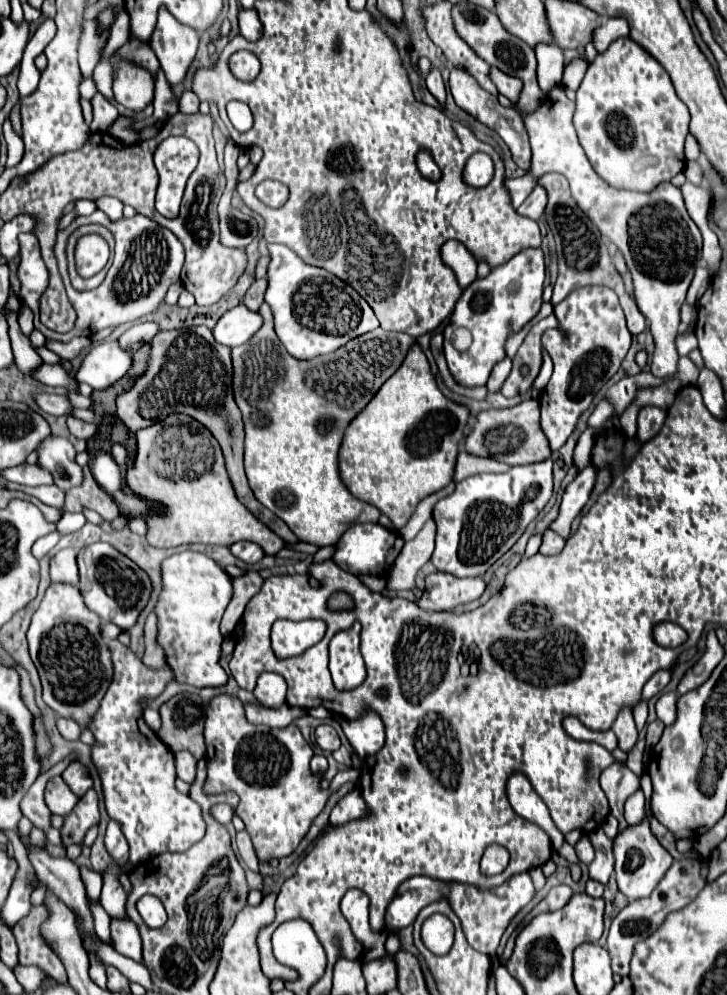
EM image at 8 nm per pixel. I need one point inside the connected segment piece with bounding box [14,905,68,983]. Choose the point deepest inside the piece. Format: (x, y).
(34, 950)

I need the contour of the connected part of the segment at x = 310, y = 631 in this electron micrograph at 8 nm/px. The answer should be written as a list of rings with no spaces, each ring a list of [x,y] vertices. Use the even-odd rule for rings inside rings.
[[[280,619],[271,628],[271,645],[276,657],[286,659],[304,652],[306,647],[318,643],[326,633],[326,623],[322,619],[288,621]],[[300,645],[300,649],[294,649]]]

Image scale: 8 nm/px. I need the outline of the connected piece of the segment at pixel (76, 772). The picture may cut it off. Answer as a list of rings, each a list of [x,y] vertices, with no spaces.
[[[78,761],[70,763],[70,765],[66,767],[66,771],[62,773],[62,777],[64,777],[64,781],[70,785],[70,789],[72,789],[76,795],[80,795],[80,797],[92,787],[92,779],[90,779],[88,769],[86,769],[82,763],[78,763]]]

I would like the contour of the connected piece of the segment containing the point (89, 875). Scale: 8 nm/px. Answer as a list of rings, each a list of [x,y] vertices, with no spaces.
[[[80,867],[80,875],[86,885],[88,897],[92,897],[96,901],[100,897],[100,889],[102,889],[102,875],[94,869],[88,869],[88,867]]]

